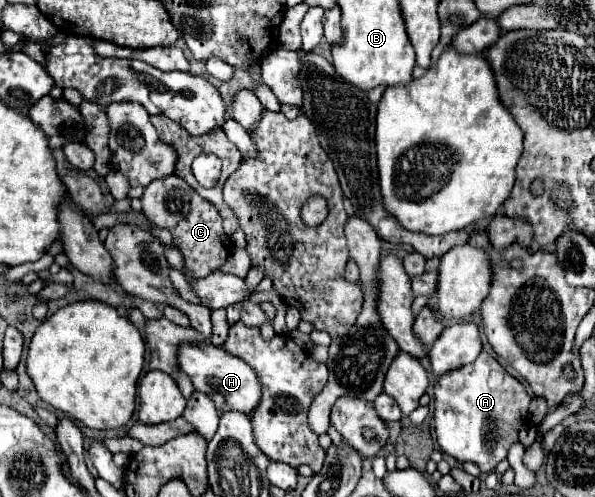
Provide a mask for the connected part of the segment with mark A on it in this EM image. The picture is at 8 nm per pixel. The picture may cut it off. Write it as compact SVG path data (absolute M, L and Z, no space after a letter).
M483 351L473 363L439 377L433 413L437 441L457 461L471 461L481 473L491 473L499 461L507 459L509 447L519 441L519 431L529 419L529 401L525 387Z

